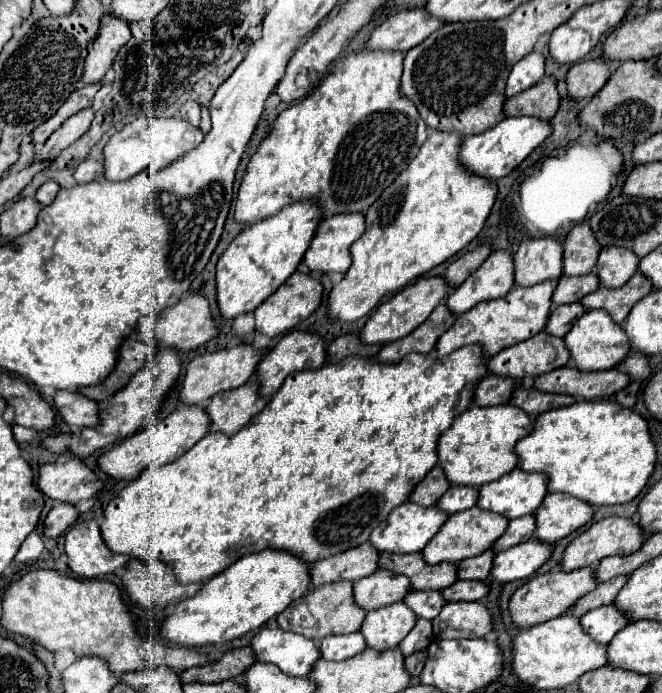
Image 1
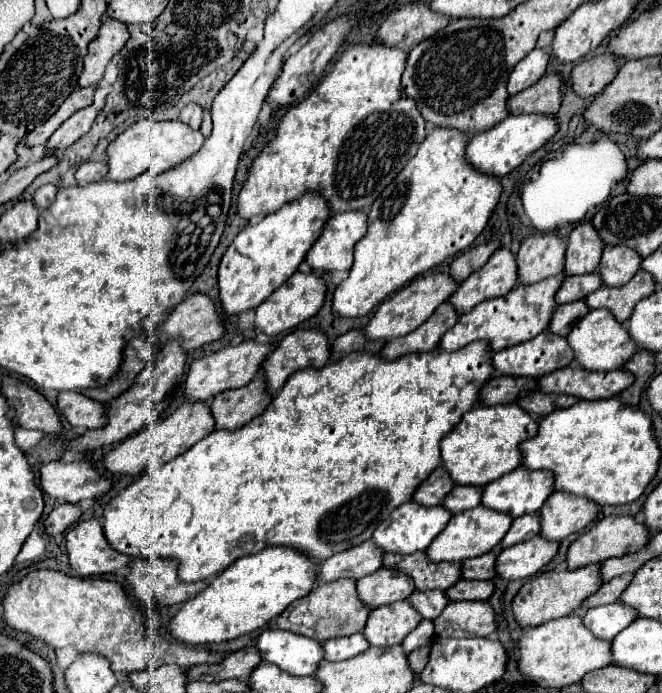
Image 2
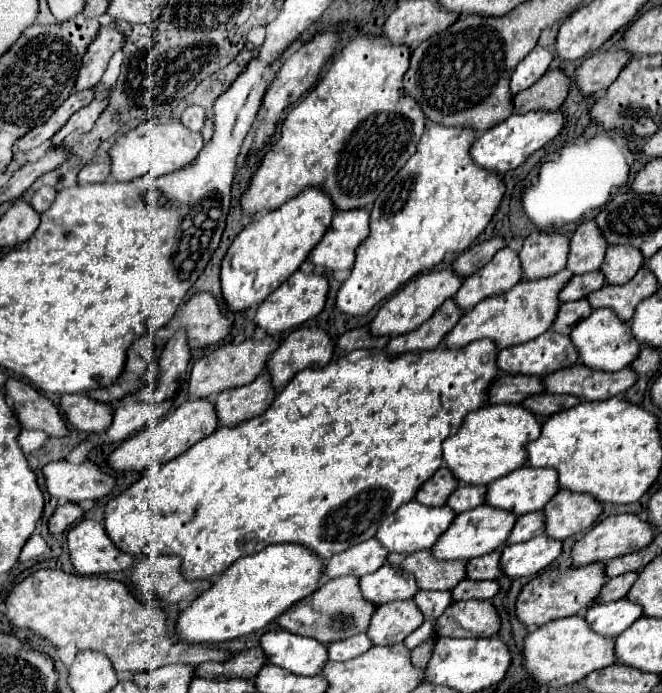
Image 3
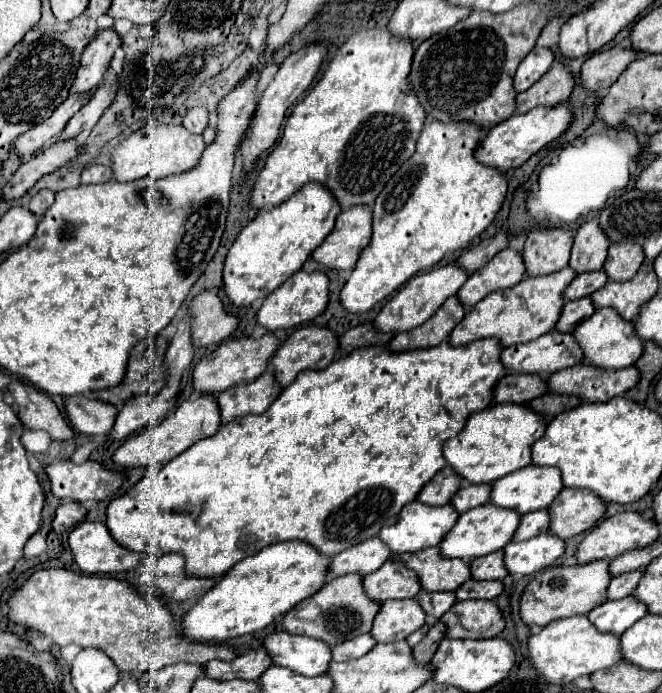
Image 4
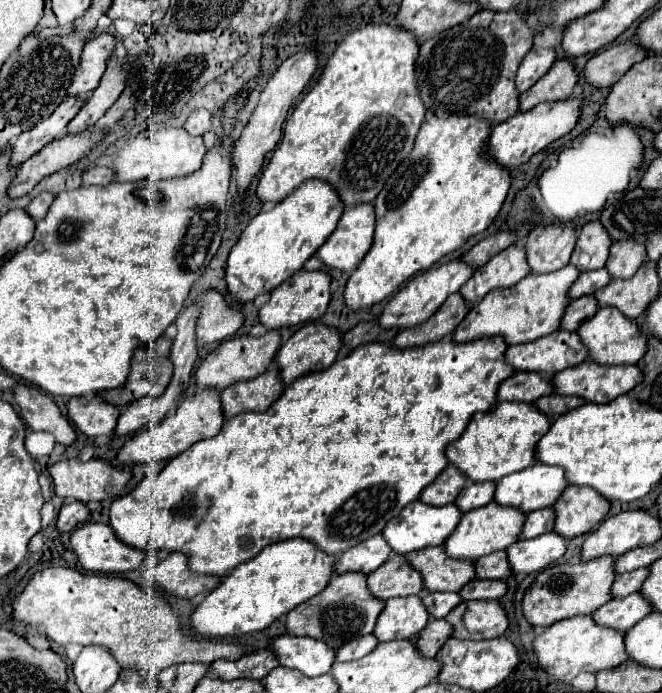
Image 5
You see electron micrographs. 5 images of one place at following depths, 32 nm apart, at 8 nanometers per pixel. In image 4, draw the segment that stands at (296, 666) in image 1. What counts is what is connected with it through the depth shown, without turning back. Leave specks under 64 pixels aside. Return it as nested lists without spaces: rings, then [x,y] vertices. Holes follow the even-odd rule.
[[[274,632],[264,638],[264,648],[276,666],[292,668],[302,676],[320,676],[330,662],[330,646],[310,636]]]

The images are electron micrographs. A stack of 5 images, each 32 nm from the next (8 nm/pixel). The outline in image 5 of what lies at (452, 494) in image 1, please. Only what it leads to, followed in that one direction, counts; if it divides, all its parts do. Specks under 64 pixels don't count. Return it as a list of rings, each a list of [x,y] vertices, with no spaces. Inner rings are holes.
[[[470,482],[454,500],[454,504],[458,506],[460,512],[468,512],[480,506],[486,506],[488,502],[492,502],[492,494],[494,494],[496,484],[494,482]]]

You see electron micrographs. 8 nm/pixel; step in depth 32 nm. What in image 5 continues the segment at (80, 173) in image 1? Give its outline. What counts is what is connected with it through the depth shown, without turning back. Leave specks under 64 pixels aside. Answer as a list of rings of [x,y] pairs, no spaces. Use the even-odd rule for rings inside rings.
[[[96,166],[96,168],[88,170],[88,172],[84,172],[82,180],[84,180],[86,184],[104,186],[104,184],[110,184],[110,182],[114,180],[114,172],[112,172],[110,168],[106,168],[106,166]]]

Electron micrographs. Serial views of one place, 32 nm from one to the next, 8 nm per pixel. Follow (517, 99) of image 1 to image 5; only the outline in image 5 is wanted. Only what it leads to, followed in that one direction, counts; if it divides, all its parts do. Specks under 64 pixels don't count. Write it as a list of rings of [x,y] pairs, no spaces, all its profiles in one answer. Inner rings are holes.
[[[556,60],[552,68],[536,82],[528,92],[520,94],[518,112],[528,112],[540,102],[558,102],[572,96],[574,86],[578,82],[578,72],[570,64],[570,60]]]

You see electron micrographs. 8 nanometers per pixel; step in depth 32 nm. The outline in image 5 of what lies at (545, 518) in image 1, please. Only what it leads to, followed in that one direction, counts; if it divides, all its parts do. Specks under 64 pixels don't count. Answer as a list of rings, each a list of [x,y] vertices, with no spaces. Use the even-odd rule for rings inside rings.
[[[568,486],[552,506],[556,514],[554,532],[566,538],[586,534],[598,526],[598,522],[608,514],[608,508],[608,500],[596,496],[592,488]]]

